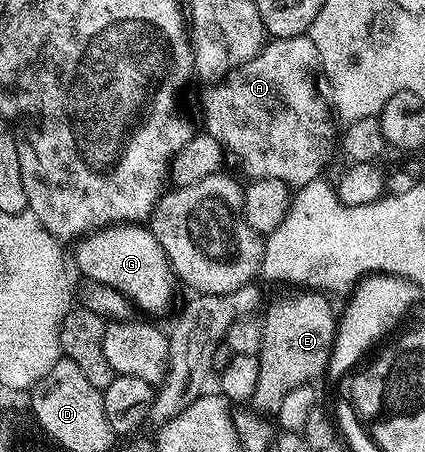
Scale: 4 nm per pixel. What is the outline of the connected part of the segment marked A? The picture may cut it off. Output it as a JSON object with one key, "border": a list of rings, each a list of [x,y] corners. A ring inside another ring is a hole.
{"border":[[[311,35],[281,36],[269,39],[258,55],[247,60],[245,64],[229,68],[222,78],[205,87],[208,89],[200,96],[200,108],[204,111],[203,131],[217,145],[225,144],[236,155],[241,170],[248,178],[274,178],[293,189],[321,179],[323,172],[320,171],[327,166],[328,159],[332,156],[332,144],[334,148],[334,112],[322,88],[320,93],[320,88],[316,85],[319,62],[318,50]]]}

